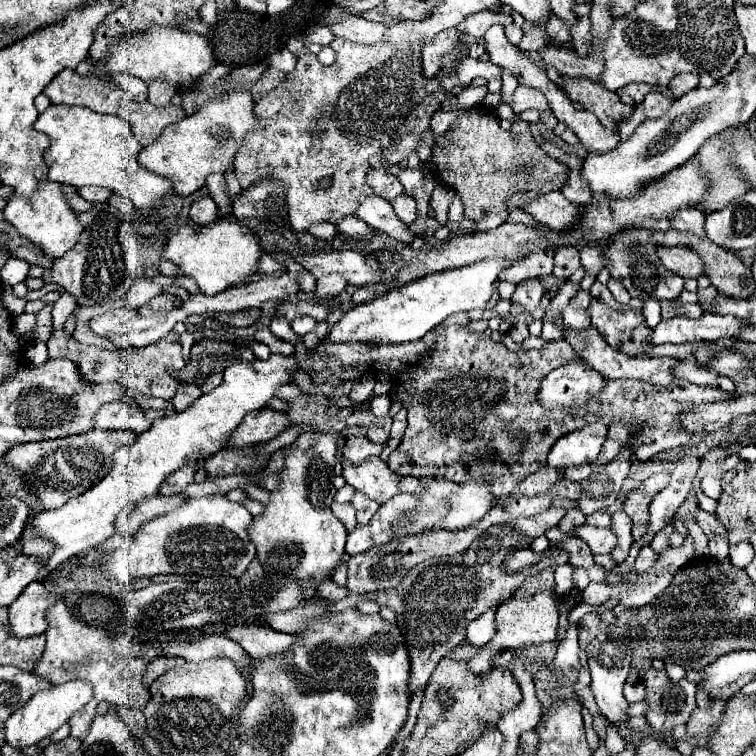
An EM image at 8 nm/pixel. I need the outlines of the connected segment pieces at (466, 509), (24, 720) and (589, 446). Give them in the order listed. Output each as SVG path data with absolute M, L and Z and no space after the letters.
M472 479L458 487L458 491L448 499L450 515L438 525L438 529L464 529L484 517L484 513L492 507L496 497L490 491L490 485L480 479Z
M68 681L58 687L50 687L48 691L36 693L24 707L20 707L4 725L6 743L14 749L22 749L28 745L36 745L42 739L50 737L56 729L60 729L80 707L84 707L92 699L92 687L86 681Z
M592 423L560 437L548 453L548 467L566 469L594 463L606 439L606 431L606 425Z

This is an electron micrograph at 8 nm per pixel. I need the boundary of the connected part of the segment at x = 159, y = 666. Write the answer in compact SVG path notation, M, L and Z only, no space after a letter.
M158 655L158 657L154 657L152 661L146 661L148 665L146 665L146 673L144 673L144 685L146 685L148 689L159 676L178 664L178 661L159 661L161 656L162 655Z

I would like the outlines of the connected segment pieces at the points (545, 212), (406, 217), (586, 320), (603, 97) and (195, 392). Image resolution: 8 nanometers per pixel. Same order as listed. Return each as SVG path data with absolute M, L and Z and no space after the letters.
M550 191L548 195L540 195L532 201L526 201L522 209L532 215L538 223L548 225L552 231L566 231L578 221L578 205L570 203L560 191Z
M401 194L398 199L392 201L396 215L404 221L404 223L412 223L416 219L416 202L412 197Z
M568 305L564 309L564 325L572 331L572 333L582 333L590 329L590 317L588 311L578 311L572 305Z
M564 77L562 89L570 97L570 101L582 103L584 109L592 111L600 119L600 123L604 123L604 127L608 127L610 131L618 131L620 123L632 113L632 105L622 103L616 93L590 79Z
M178 383L178 391L172 397L172 405L174 405L176 411L184 411L200 395L202 395L202 389L196 383Z

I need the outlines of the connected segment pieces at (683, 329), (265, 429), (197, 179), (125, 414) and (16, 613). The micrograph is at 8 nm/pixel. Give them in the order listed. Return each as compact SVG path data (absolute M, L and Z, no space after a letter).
M704 313L700 319L688 317L672 317L662 319L658 327L652 331L652 343L694 343L700 339L718 341L718 339L734 339L740 335L740 329L748 323L744 319L736 319L734 315L718 315Z
M264 407L264 411L252 411L252 415L248 415L248 419L244 419L244 423L240 423L240 427L224 443L224 447L268 443L270 439L278 437L288 425L290 425L290 419L282 411L274 411L268 407Z
M232 91L206 103L194 115L168 125L152 145L140 151L138 161L146 169L172 179L176 195L190 195L204 187L208 175L226 173L232 167L240 143L244 143L244 135L254 131L254 127L258 127L258 119L250 93Z
M132 397L106 403L94 415L94 429L128 429L134 433L144 433L150 425L152 423L144 417L144 411Z
M40 581L30 583L20 597L8 605L12 635L16 637L30 637L40 635L46 631L46 619L44 613L52 603L56 603L58 595L50 593Z

